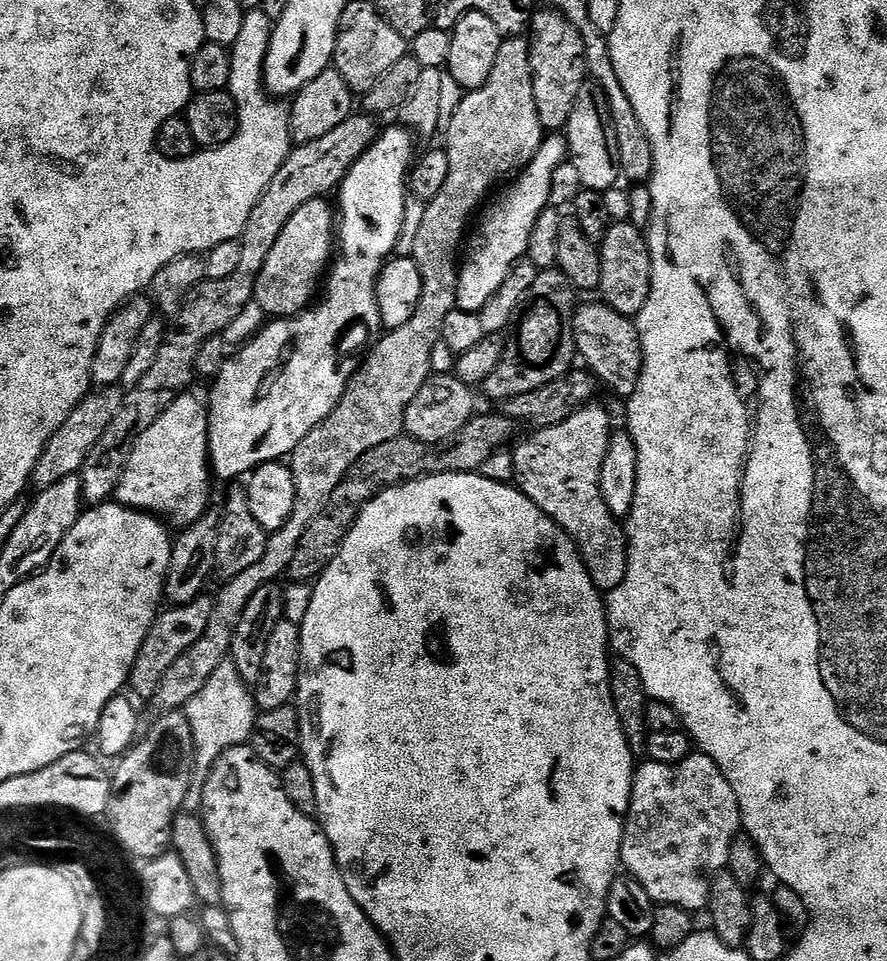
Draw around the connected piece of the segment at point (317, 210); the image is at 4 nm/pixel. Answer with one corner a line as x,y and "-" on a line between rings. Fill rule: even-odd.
324,198
311,200
306,202
306,206
294,210
294,214
282,226
274,246
270,246
270,254
266,254
254,289
255,307
260,307
265,317
299,316
313,303
318,285
334,256
334,208
328,202

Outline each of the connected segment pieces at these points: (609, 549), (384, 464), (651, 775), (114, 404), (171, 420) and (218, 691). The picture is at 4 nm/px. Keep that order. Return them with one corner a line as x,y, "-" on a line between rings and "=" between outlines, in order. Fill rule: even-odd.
589,402
583,408
572,412
570,418
566,418
566,422
558,422
558,426
533,431
532,437
522,441
512,452
515,487
526,493
530,502
534,502
534,506
543,510
571,538
580,552
594,586
602,594
613,592
618,586
622,586
622,578
626,578
628,569
628,537
621,521
606,506
606,502
602,502
600,489
602,462
606,458
613,431
614,425
608,417
607,410
599,408
596,402
=
477,414
466,426
462,426
462,430
458,430
458,434
451,436
447,443
429,446
412,436
401,434
362,454
362,458
358,458
358,462
350,466
342,482
338,482
338,486
330,494
320,513
310,522
310,526
306,526
294,550
294,558
290,558
287,579
292,582
312,582
324,573
328,563
336,557
336,549
347,538
360,509
369,504
379,492
402,484
405,480
436,476
439,472
480,472
483,464
491,458
492,451
502,447
511,438
512,428
514,429
513,421
503,414
=
693,754
674,766
662,766
662,762
654,762
649,759
645,759
643,763
644,765
641,768
639,765
635,769
632,778
632,797
628,807
628,816
624,820
622,850
620,851
620,863
623,871
631,876
633,880
637,880
640,883
642,890
646,890
646,894
650,894
650,898
656,905
669,904
670,906
678,906
682,910
693,914
699,914
700,911
703,913
708,907
713,877
717,872
727,869
728,859
730,858
730,846
742,828
738,798
734,798
734,790
730,790
730,782
726,782
722,770
718,770
718,766
709,756
=
108,386
103,390
93,391
80,401
80,405
66,418
63,426
48,439
44,445
42,454
38,458
36,468
33,469
30,480
33,485
47,486
56,484
62,478
75,476
84,464
84,458
88,451
100,439
100,435
106,430
106,426
114,418
114,414
122,403
122,392
119,387
=
184,403
172,404
132,441
114,493
115,499
128,508
159,514
169,521
172,519
179,526
194,523
210,508
208,410
203,403
=
225,662
218,666
218,670
214,670
214,674
210,674
210,682
206,682
206,686
202,686
202,690
198,690
194,698
190,698
186,711
190,730
194,734
196,757
183,811
199,813
204,806
204,791
212,767
226,750
251,741
252,733
256,731
258,709
255,695
250,691
249,685
244,683
232,663

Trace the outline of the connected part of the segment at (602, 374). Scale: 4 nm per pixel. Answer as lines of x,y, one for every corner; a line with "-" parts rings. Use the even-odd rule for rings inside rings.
581,303
572,314
572,333
579,359
585,360
587,367
601,385
604,384
616,396
627,398
634,394
640,381
640,371
644,365
644,351
640,335
633,317
618,314
609,304

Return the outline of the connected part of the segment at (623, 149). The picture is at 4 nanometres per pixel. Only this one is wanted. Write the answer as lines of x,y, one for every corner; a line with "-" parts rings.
595,30
583,33
584,61
588,67
588,76
604,92
606,116
610,121
611,131
614,133
614,151
616,163
620,169
621,177
629,185
643,185
652,176
652,151
650,144
642,130
634,108
630,106
630,98
626,98
626,90
622,90
622,82
614,74
614,62
610,58
610,46
607,39

